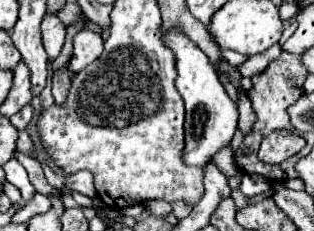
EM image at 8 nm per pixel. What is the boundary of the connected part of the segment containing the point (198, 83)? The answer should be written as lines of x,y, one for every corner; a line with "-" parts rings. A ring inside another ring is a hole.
179,29
163,31
167,47
175,55
175,67
177,67
177,91
181,93
187,109
185,117
185,149
183,149
183,161
185,165
195,165
203,169
213,159
213,153
217,149
223,149
229,145
229,141
235,135
237,129
237,105
227,95
225,87
219,81
217,71
205,57
205,53
195,47

